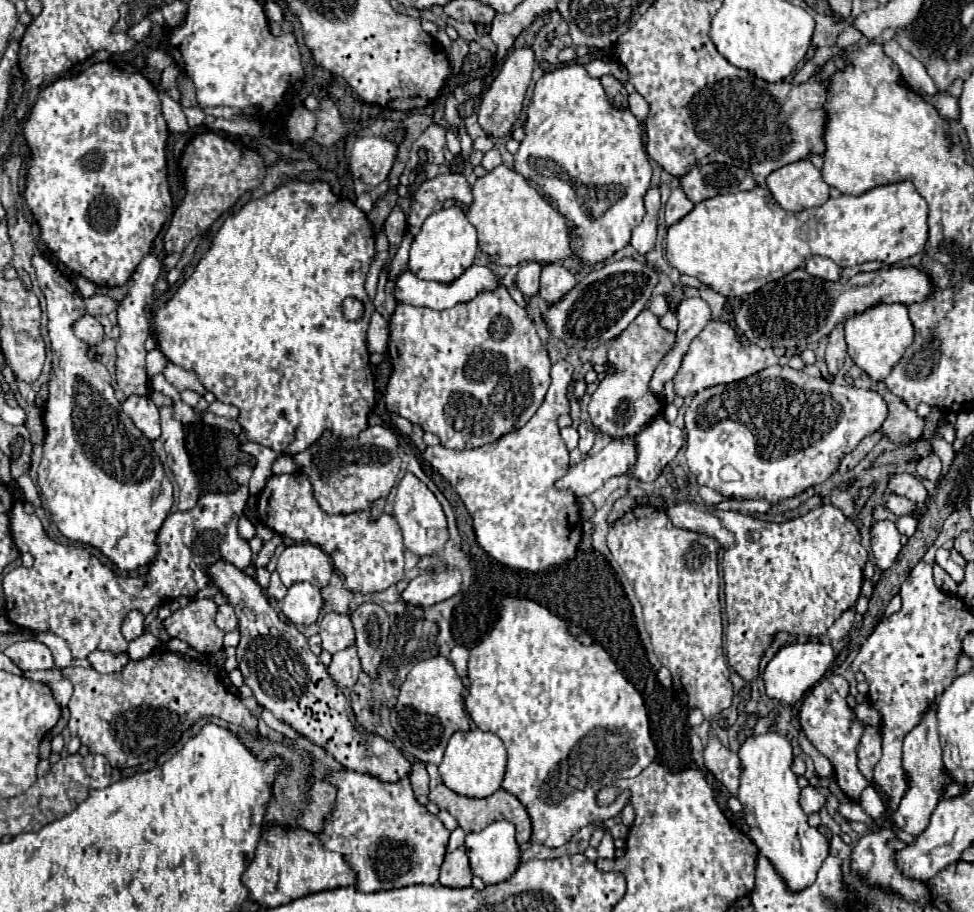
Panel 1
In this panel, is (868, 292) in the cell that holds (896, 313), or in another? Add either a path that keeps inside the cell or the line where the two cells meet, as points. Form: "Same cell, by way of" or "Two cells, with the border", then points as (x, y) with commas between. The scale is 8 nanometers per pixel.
Two cells, with the border (843, 324), (849, 318), (854, 318), (865, 310), (878, 306), (880, 303), (887, 303), (888, 305), (899, 303), (906, 304), (908, 307)

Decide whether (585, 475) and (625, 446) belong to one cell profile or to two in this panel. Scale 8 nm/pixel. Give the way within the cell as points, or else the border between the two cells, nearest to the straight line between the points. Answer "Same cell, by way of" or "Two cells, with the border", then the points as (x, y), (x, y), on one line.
Same cell, by way of (595, 469)

